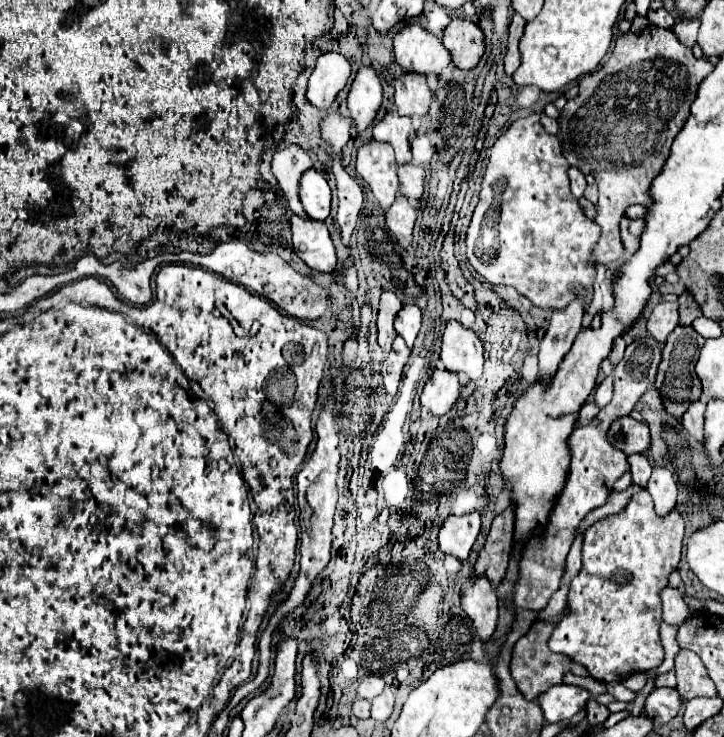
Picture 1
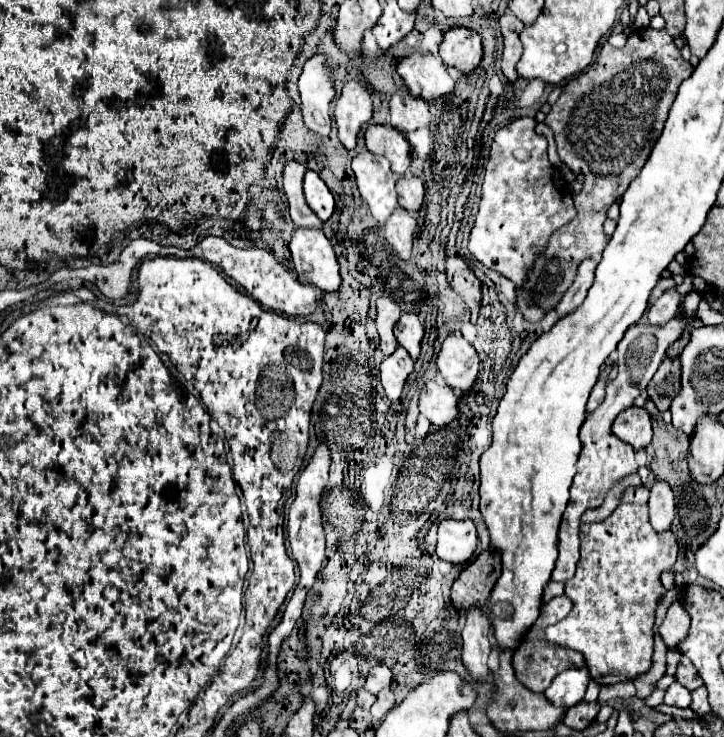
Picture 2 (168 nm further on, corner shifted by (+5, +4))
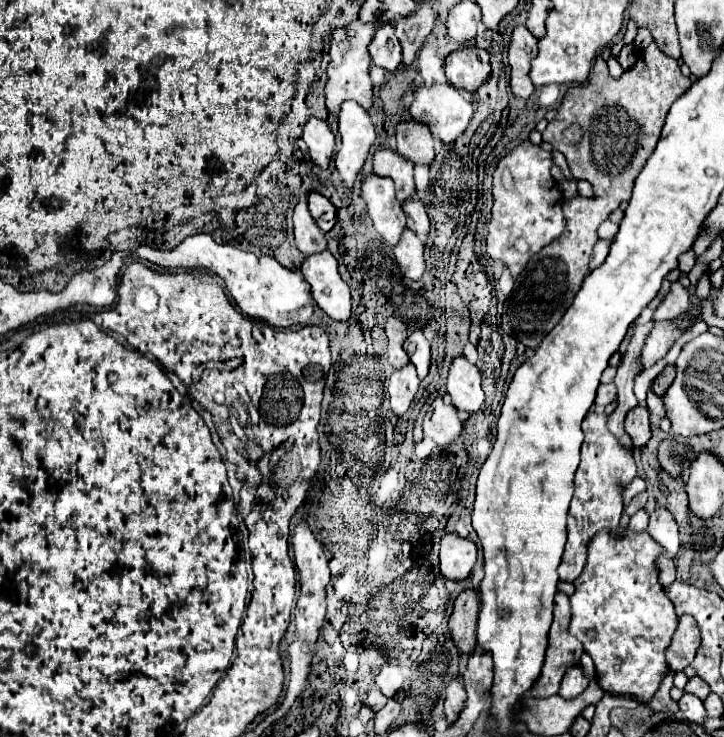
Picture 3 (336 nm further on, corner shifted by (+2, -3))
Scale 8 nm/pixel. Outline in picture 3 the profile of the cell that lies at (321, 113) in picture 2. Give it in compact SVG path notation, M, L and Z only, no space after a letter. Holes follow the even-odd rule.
M311 116L307 120L303 132L305 132L303 134L303 140L309 146L311 160L325 170L329 166L329 162L331 162L333 148L335 148L335 136L333 136L327 120Z

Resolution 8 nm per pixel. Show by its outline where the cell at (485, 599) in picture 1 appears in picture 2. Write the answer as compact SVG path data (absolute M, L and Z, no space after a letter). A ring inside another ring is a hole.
M470 609L466 613L466 625L462 631L462 663L476 683L488 681L488 655L492 651L490 641L490 621L484 609Z

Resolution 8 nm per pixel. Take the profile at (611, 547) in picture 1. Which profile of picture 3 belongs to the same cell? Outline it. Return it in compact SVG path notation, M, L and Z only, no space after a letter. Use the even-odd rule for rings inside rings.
M601 530L587 544L587 564L581 576L573 582L575 594L571 596L571 624L569 634L583 642L585 652L595 662L597 684L609 694L629 694L641 702L647 702L659 688L661 676L669 670L665 662L665 648L671 642L671 636L677 626L677 614L673 610L671 600L667 598L663 586L659 584L659 568L657 558L665 552L647 530L635 532L629 530L625 534L613 534L611 530ZM587 630L595 630L597 638L585 638Z

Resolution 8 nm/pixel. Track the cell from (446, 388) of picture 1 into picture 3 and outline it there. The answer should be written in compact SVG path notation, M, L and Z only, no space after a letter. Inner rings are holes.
M441 400L437 408L423 420L425 436L433 438L439 448L445 448L449 442L453 442L461 434L461 430L463 420L449 400Z

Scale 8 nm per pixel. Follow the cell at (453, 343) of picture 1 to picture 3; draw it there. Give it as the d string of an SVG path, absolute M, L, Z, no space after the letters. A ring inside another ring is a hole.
M457 356L451 362L447 376L447 392L457 410L473 414L481 408L485 394L481 390L481 372L465 356Z

